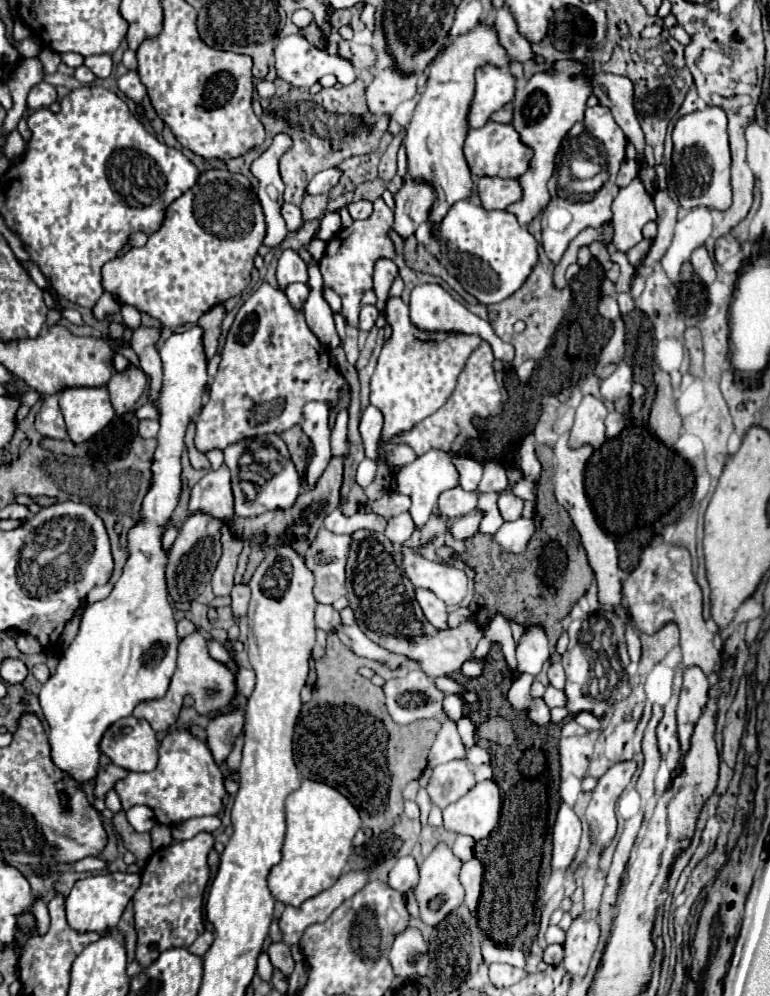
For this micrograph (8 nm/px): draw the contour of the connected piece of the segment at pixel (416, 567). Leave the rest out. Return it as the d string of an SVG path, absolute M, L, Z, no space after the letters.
M400 547L402 553L402 567L406 577L412 581L416 589L428 589L446 605L458 605L466 597L468 577L464 569L444 565L442 561L428 561L422 559L418 549Z

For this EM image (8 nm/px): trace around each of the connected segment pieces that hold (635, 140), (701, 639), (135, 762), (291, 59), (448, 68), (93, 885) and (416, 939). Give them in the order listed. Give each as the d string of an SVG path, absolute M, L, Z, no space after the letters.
M598 73L594 85L594 95L600 99L600 105L608 107L628 137L628 141L638 149L638 163L644 161L644 133L640 129L636 109L634 109L634 87L628 77L612 75L612 73Z
M656 535L642 549L638 567L622 581L622 601L630 609L638 631L646 635L654 635L668 623L678 625L684 667L698 665L706 675L716 671L720 663L718 637L706 629L706 621L702 617L702 589L694 577L692 557L686 547L666 543L662 535Z
M124 717L110 725L100 741L100 753L126 771L152 771L158 763L158 741L148 721Z
M288 35L288 37L278 39L278 43L274 47L274 57L276 57L276 75L292 87L306 87L308 89L316 81L320 81L320 77L324 77L326 73L334 73L338 83L342 83L342 85L350 85L356 79L354 67L348 61L344 61L340 57L332 57L322 49L316 49L302 35Z
M478 23L464 35L458 35L454 41L444 45L440 57L434 59L426 89L416 105L410 129L404 137L406 153L408 153L408 171L414 179L424 179L436 187L438 207L430 211L430 223L436 227L448 207L454 201L468 199L474 191L472 175L468 163L464 159L464 139L466 139L466 113L474 95L474 71L484 65L494 65L500 69L508 69L512 57L500 45L498 33L492 23Z
M106 873L106 875L94 875L86 877L74 883L68 899L66 899L66 919L68 925L76 931L96 931L96 933L108 933L114 931L126 905L130 903L134 891L140 887L140 877L132 873Z
M408 927L404 933L396 937L394 947L390 951L390 963L394 975L404 977L406 980L426 975L430 963L428 945L418 929Z

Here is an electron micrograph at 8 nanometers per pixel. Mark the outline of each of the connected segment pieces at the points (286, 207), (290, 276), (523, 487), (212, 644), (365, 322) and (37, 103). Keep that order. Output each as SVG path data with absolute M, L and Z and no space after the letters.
M284 203L282 205L282 217L288 225L288 231L298 231L302 227L302 211L296 205Z
M282 249L280 257L278 257L278 271L276 271L280 289L284 289L288 283L294 281L308 281L308 271L306 271L306 263L302 261L302 257L298 255L296 249Z
M522 479L522 481L518 482L514 486L514 489L512 489L511 492L524 501L534 501L537 495L537 487L535 483L529 482L526 479Z
M210 639L208 641L208 649L210 649L210 655L216 659L216 661L220 661L220 663L226 663L230 657L228 657L228 651L218 643L218 641L214 641L214 639Z
M364 305L362 311L360 311L360 329L364 331L370 331L376 323L376 317L378 317L378 309L374 305Z
M40 81L36 87L32 87L32 91L28 93L28 107L30 109L40 109L40 107L48 107L50 103L56 101L56 87Z

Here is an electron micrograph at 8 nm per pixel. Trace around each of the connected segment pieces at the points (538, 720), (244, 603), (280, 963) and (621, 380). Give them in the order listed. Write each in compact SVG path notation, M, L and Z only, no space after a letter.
M532 699L528 707L528 715L536 725L548 725L550 723L550 709L542 699Z
M238 583L232 589L232 611L236 617L244 617L250 601L250 587L248 583Z
M284 941L270 943L268 955L270 955L272 965L274 965L276 969L280 969L286 979L290 979L290 975L292 975L292 971L294 971L294 961L292 961L292 955L290 955L290 947L288 947Z
M620 363L618 369L602 381L602 397L606 401L628 397L630 389L632 389L632 369L626 363Z

